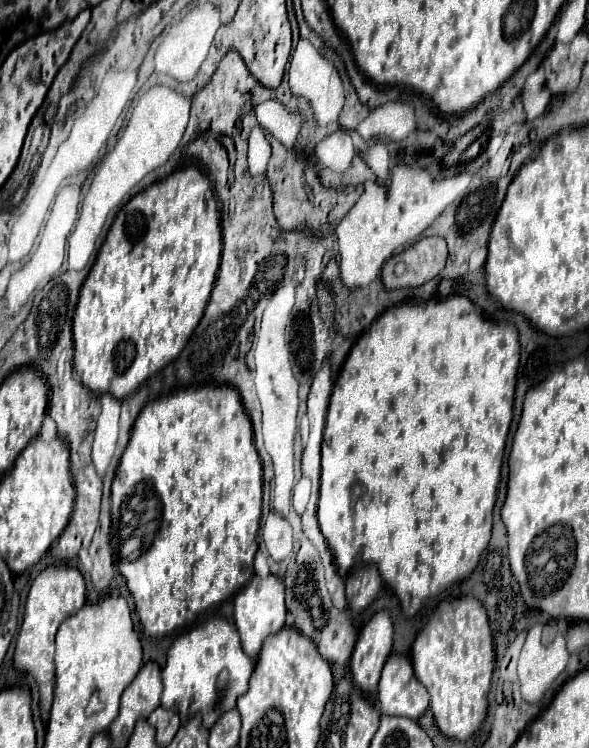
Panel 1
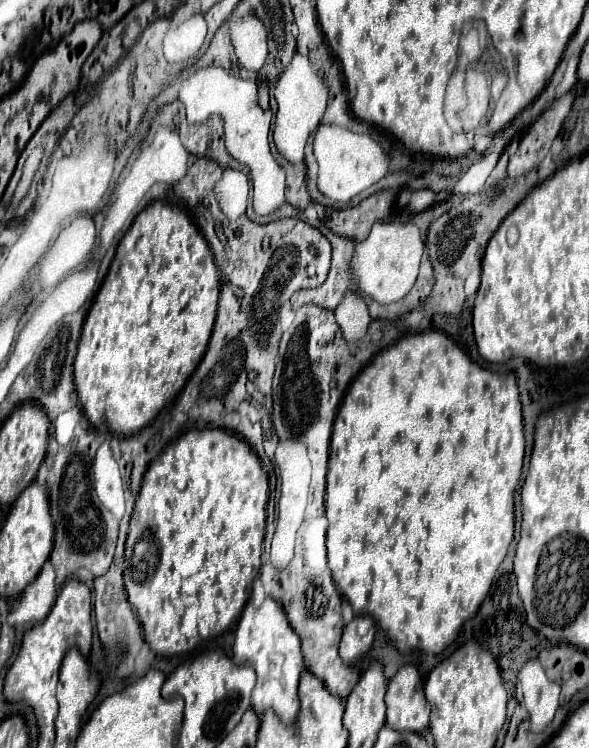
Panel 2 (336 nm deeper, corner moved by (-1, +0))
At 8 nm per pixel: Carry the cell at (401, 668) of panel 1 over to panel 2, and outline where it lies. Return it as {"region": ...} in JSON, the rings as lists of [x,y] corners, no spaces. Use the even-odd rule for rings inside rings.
{"region":[[[403,666],[387,688],[387,726],[405,732],[423,732],[429,726],[431,706],[423,694],[423,680],[415,666]]]}

